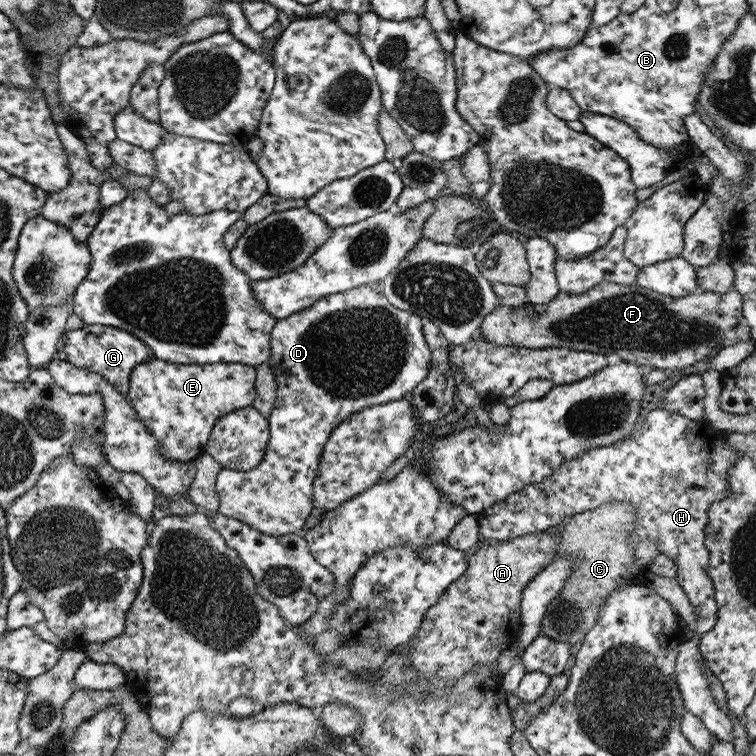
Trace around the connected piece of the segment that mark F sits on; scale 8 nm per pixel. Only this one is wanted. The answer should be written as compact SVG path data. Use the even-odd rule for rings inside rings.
M604 282L580 295L559 292L546 304L521 307L500 305L486 315L477 334L500 346L543 349L570 348L580 352L618 354L622 360L654 370L690 366L714 348L724 347L726 332L742 322L743 298L732 289L726 294L703 292L673 297L659 295L635 283L621 286Z

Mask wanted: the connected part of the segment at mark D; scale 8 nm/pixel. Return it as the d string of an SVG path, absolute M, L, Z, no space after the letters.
M366 285L322 297L312 304L312 306L295 312L285 319L276 321L276 324L272 327L272 331L270 331L269 365L272 368L272 374L274 374L274 380L276 380L278 389L272 414L267 418L270 436L266 446L266 454L263 456L262 462L251 471L240 472L234 469L220 469L220 472L216 475L215 482L215 489L220 501L217 512L222 513L224 516L238 519L240 522L246 523L250 528L268 536L301 535L303 533L302 528L304 528L304 524L306 524L306 520L314 508L314 498L312 498L314 479L318 476L320 455L332 430L340 422L347 420L355 413L361 412L364 408L380 406L380 404L388 404L388 402L394 402L394 400L408 397L414 390L414 387L428 376L432 354L430 352L430 346L426 342L424 332L422 332L423 323L420 316L416 316L412 312L406 312L402 308L396 308L388 302L388 299L382 292L378 292L378 290Z

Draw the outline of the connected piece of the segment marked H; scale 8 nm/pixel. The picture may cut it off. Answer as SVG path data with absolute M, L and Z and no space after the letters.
M652 410L648 416L646 416L646 422L640 426L636 426L636 430L630 433L626 438L610 445L609 447L596 447L594 449L586 450L582 455L570 459L566 464L562 465L557 471L554 471L552 475L542 479L542 481L537 483L528 483L518 490L514 494L506 496L504 500L497 502L495 505L486 508L481 514L479 514L478 524L480 527L480 534L487 540L500 541L518 538L518 536L526 536L530 534L536 534L548 530L552 526L560 524L566 516L574 516L598 508L604 504L612 504L614 502L622 502L632 504L636 508L636 521L634 521L634 533L632 533L632 539L630 539L630 546L636 549L636 545L640 542L652 542L658 546L659 554L665 555L676 562L677 576L676 579L679 581L680 586L686 592L690 604L694 606L694 614L696 614L695 620L695 631L693 632L696 637L704 635L709 632L712 628L715 628L716 621L718 621L718 607L716 607L716 599L714 599L714 585L712 579L708 576L709 568L709 552L706 550L706 545L704 544L704 528L708 524L708 508L710 504L718 502L718 500L724 500L728 494L730 494L730 481L728 480L728 468L734 466L734 462L738 460L738 451L732 449L728 443L726 443L727 434L722 434L720 431L716 430L714 426L707 424L704 419L690 420L685 416L682 416L676 412L670 410Z

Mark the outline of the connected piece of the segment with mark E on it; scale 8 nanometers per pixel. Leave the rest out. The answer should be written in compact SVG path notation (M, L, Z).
M156 357L150 362L134 366L130 374L130 404L138 420L146 424L148 432L160 442L160 452L166 460L174 462L194 461L206 453L209 434L214 425L236 410L252 405L256 398L256 369L240 363L216 364L172 364Z

